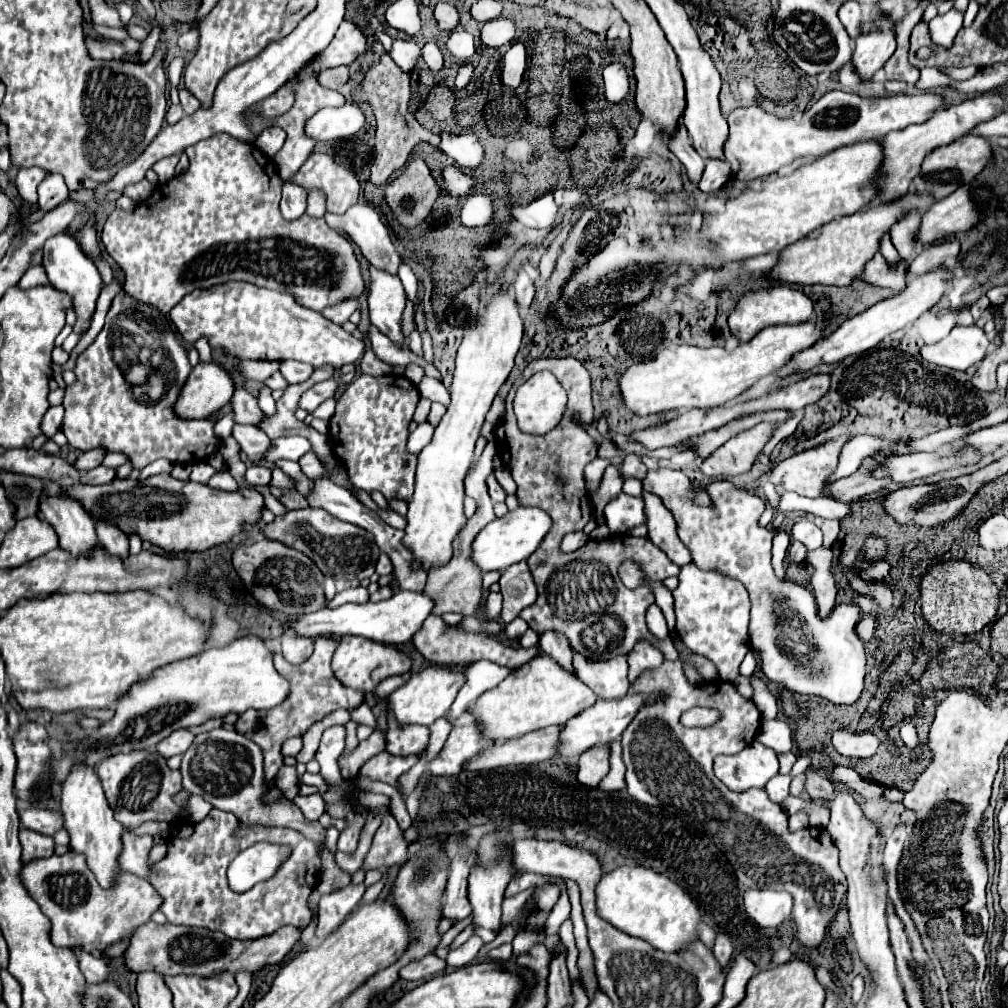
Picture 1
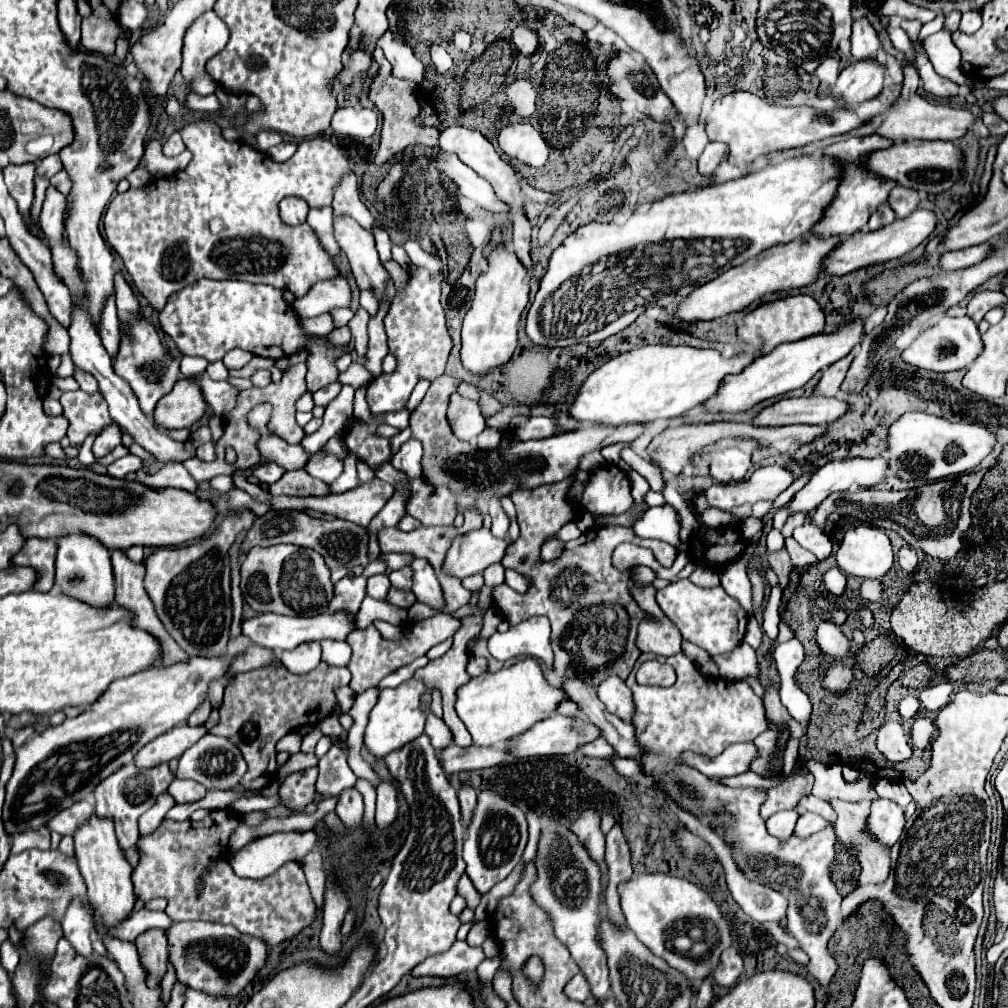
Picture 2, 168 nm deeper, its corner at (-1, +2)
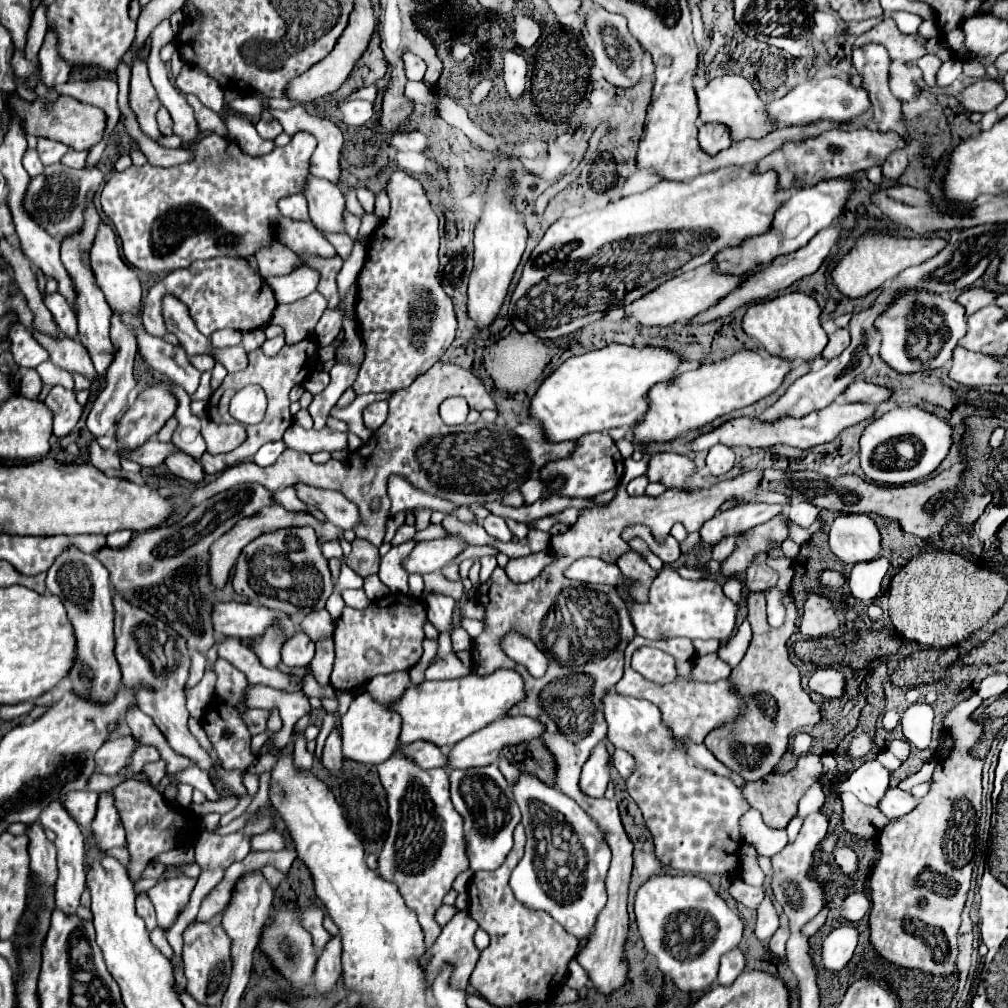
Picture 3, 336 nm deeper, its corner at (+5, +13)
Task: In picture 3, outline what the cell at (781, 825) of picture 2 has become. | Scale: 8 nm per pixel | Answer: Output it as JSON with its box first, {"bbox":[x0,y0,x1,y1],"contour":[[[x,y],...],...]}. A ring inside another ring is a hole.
{"bbox":[740,808,787,856],"contour":[[[750,808],[740,818],[740,833],[744,844],[753,844],[761,856],[775,856],[787,844],[787,830],[775,830],[760,826],[763,822],[760,812]]]}

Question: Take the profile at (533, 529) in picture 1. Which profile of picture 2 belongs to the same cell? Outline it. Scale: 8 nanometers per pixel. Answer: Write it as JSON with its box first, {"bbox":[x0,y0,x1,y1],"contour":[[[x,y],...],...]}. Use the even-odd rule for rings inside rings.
{"bbox":[443,527,509,579],"contour":[[[485,527],[467,535],[459,535],[447,551],[447,557],[443,561],[443,573],[453,575],[457,579],[481,573],[485,567],[501,561],[507,545],[509,539],[495,539]]]}

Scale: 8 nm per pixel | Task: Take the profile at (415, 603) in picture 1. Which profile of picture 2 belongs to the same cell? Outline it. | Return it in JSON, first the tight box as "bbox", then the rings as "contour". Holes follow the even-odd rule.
{"bbox":[241,611,355,651],"contour":[[[339,611],[339,613],[321,613],[315,617],[285,617],[277,613],[261,613],[251,619],[245,619],[241,625],[241,633],[251,639],[251,643],[267,647],[271,651],[285,651],[285,649],[295,649],[301,643],[307,641],[321,641],[321,639],[345,639],[355,627],[353,627],[353,617]]]}

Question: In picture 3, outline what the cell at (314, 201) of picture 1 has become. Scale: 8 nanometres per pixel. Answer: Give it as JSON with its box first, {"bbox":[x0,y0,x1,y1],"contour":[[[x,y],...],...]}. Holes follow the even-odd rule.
{"bbox":[281,218,337,258],"contour":[[[281,218],[281,242],[289,246],[293,252],[299,252],[303,258],[307,256],[337,256],[333,244],[327,242],[323,234],[307,220],[285,220]]]}

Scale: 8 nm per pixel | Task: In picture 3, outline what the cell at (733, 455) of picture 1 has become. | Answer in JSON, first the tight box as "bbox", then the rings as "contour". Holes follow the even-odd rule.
{"bbox":[707,444,735,476],"contour":[[[725,444],[713,446],[707,454],[707,468],[713,476],[727,474],[733,468],[733,464],[735,464],[735,452]]]}

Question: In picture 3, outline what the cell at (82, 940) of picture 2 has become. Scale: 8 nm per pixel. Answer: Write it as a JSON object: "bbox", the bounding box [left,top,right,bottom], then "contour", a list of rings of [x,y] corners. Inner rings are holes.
{"bbox":[41,802,85,914],"contour":[[[53,802],[53,806],[49,806],[49,810],[45,810],[45,814],[41,814],[41,824],[45,828],[51,828],[57,834],[55,848],[57,848],[59,878],[57,878],[57,884],[55,884],[55,906],[59,910],[63,910],[65,914],[75,914],[77,908],[79,908],[81,894],[85,890],[85,868],[83,868],[83,860],[85,860],[83,842],[85,842],[85,836],[83,836],[81,828],[77,826],[77,822],[73,822],[73,818],[61,806],[61,802]]]}

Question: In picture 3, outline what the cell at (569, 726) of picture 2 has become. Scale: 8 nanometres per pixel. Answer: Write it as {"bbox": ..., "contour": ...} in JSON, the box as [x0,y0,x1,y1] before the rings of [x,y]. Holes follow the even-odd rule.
{"bbox":[447,716,547,768],"contour":[[[505,716],[499,718],[497,722],[491,722],[489,726],[485,726],[485,730],[479,730],[477,734],[457,742],[455,746],[451,746],[451,750],[447,752],[449,756],[449,766],[451,768],[475,768],[475,766],[489,766],[493,764],[503,748],[509,746],[517,746],[529,740],[539,740],[545,734],[547,726],[537,720],[537,718],[529,718],[529,716]]]}

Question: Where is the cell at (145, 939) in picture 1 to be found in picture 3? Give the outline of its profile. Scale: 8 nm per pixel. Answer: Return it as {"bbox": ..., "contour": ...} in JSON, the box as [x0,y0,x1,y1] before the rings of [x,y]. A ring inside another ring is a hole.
{"bbox":[183,922,233,1006],"contour":[[[191,922],[183,932],[183,968],[187,978],[187,992],[207,1006],[219,1006],[227,990],[233,970],[231,938],[219,922]]]}

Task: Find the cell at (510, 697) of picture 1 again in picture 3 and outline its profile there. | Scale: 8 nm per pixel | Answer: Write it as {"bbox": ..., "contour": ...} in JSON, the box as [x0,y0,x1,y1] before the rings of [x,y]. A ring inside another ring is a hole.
{"bbox":[391,668,525,746],"contour":[[[499,668],[487,676],[471,672],[455,680],[435,680],[411,686],[403,698],[391,704],[403,718],[401,744],[411,744],[415,740],[427,740],[437,746],[457,744],[469,734],[479,732],[487,724],[503,718],[515,704],[525,700],[525,682],[521,674],[509,668]]]}

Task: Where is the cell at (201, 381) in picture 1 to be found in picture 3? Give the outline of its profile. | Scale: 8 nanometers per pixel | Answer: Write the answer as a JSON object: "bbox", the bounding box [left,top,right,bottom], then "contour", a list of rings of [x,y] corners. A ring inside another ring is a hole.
{"bbox":[117,380,177,450],"contour":[[[165,380],[143,390],[117,424],[119,448],[133,450],[141,446],[147,438],[163,428],[163,424],[175,414],[175,410],[177,398],[171,390],[171,382]]]}

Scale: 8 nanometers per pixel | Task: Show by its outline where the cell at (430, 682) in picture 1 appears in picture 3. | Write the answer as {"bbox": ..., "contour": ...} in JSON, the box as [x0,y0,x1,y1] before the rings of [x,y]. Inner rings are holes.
{"bbox":[341,692,401,764],"contour":[[[361,692],[351,702],[349,710],[341,718],[343,724],[343,756],[363,764],[379,764],[385,762],[399,746],[401,734],[401,716],[389,704],[377,702],[369,692]]]}

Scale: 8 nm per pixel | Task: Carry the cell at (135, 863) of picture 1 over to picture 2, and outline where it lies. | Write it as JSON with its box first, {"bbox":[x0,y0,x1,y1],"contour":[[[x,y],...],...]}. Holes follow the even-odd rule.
{"bbox":[139,793,175,835],"contour":[[[161,793],[159,795],[159,801],[155,801],[153,809],[149,809],[147,813],[143,813],[139,817],[139,833],[141,835],[147,835],[151,831],[155,831],[159,827],[159,821],[165,819],[167,811],[175,805],[175,799],[169,795],[169,793]]]}

